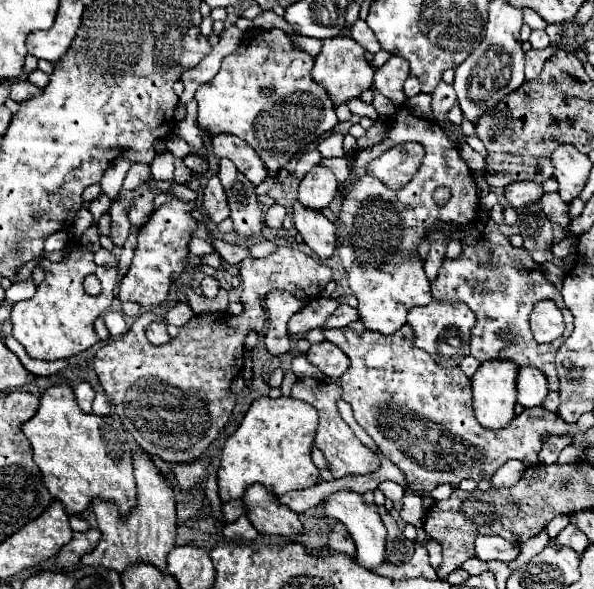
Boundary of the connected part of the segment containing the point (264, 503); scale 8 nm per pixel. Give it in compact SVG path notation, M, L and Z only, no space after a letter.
M262 485L248 487L244 495L244 503L248 505L248 517L258 533L262 535L282 535L292 537L304 533L304 527L294 511L280 505L276 495L266 491Z

